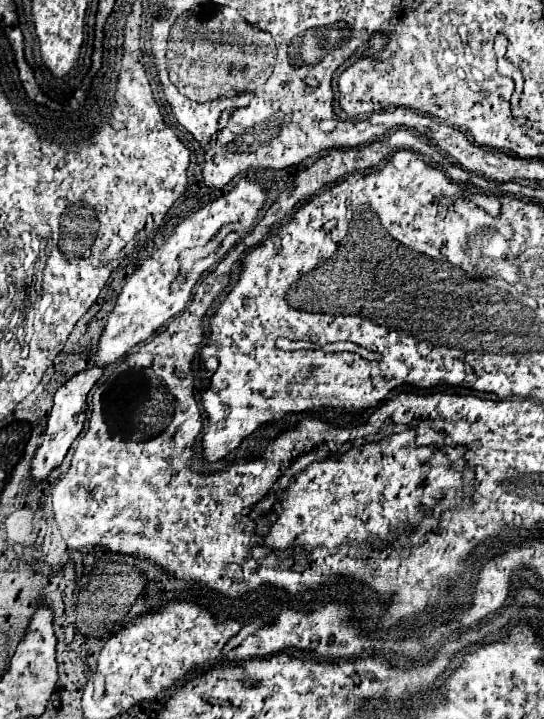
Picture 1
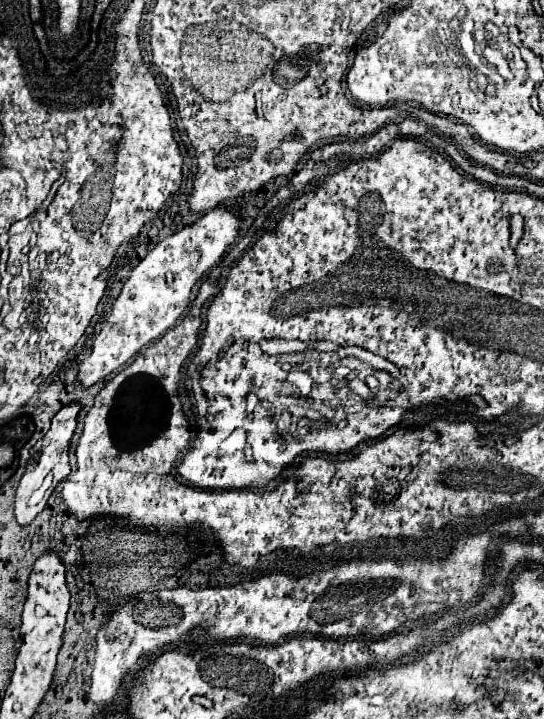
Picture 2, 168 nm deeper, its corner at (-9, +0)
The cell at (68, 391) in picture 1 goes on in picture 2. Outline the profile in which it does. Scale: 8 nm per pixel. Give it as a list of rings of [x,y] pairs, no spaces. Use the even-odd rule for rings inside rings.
[[[73,401],[69,405],[65,405],[53,419],[51,419],[51,429],[47,431],[47,435],[43,439],[39,439],[33,447],[31,447],[31,459],[27,465],[27,471],[17,487],[17,495],[15,495],[15,517],[19,521],[19,525],[29,525],[35,515],[39,511],[43,511],[43,507],[47,505],[47,499],[51,497],[55,485],[69,475],[71,465],[69,465],[69,445],[71,445],[71,437],[77,429],[77,417],[81,411],[81,403]]]

